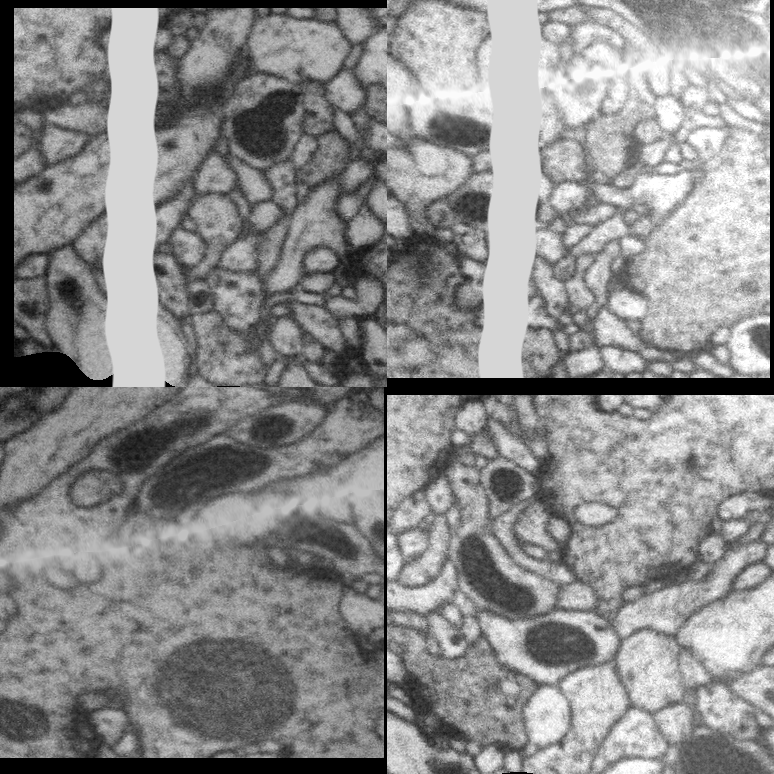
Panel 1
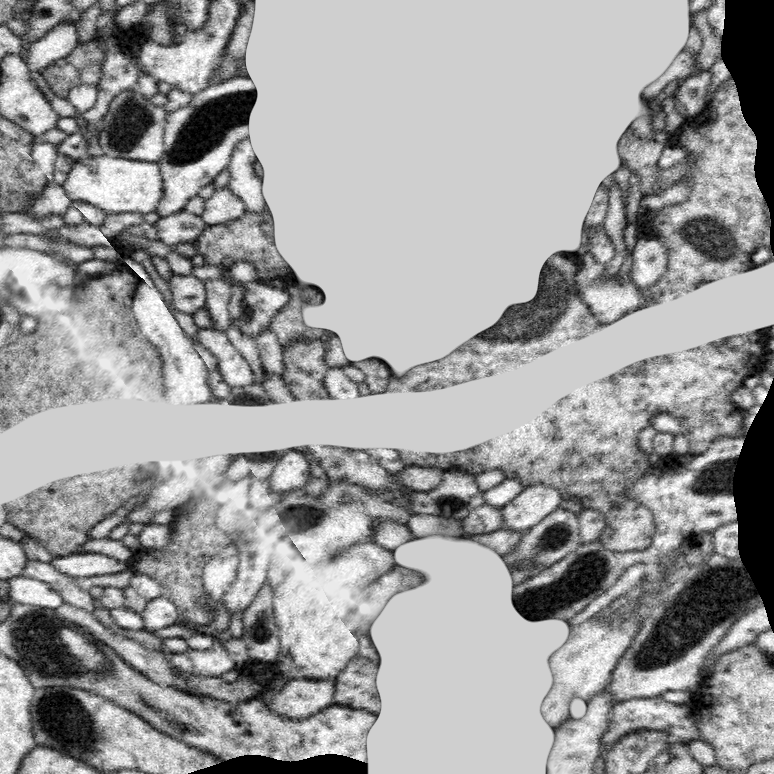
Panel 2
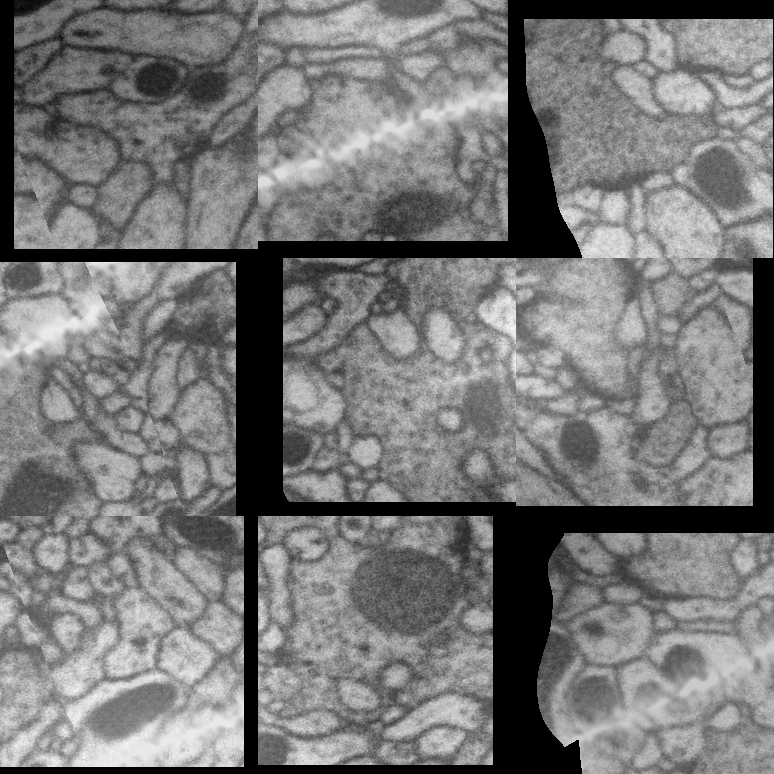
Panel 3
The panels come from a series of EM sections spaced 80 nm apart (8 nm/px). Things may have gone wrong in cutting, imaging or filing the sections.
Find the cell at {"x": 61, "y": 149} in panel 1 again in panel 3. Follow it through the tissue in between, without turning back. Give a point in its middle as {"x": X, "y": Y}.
{"x": 184, "y": 655}

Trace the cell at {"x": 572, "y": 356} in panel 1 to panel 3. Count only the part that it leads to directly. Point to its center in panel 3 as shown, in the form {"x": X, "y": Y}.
{"x": 107, "y": 345}

